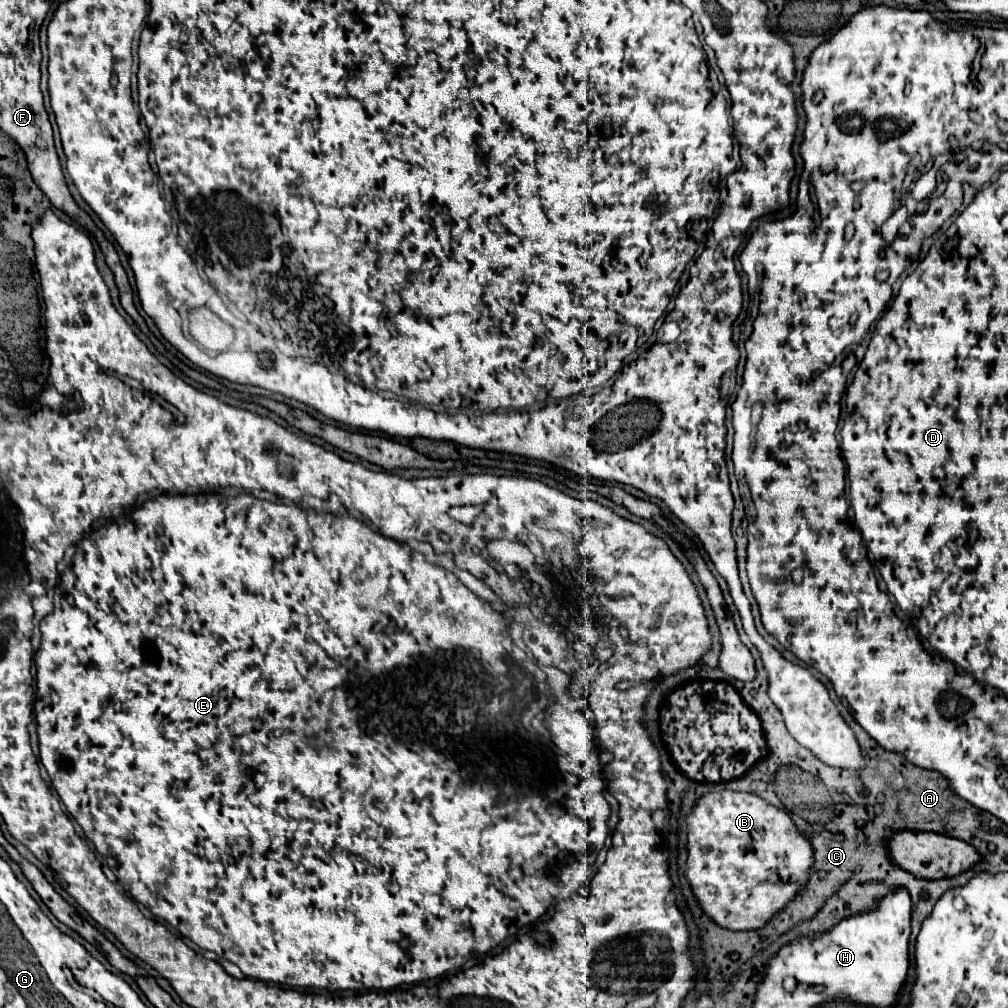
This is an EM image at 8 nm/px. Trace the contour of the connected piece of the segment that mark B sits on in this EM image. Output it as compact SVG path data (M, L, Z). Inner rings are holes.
M731 792L703 796L693 812L687 816L689 826L689 858L685 876L703 908L703 912L721 928L727 930L759 930L767 926L791 900L807 886L809 870L813 866L813 846L797 830L791 816L765 802L757 794Z

